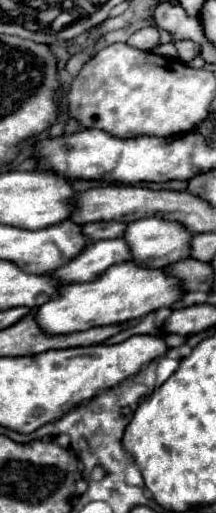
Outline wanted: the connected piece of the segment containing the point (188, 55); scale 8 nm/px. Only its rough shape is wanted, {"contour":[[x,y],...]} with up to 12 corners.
{"contour":[[178,40],[178,58],[188,64],[200,54],[200,44]]}

